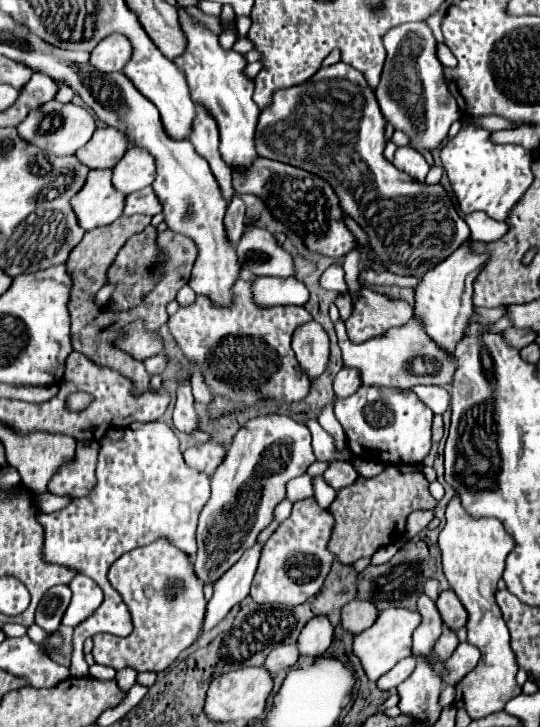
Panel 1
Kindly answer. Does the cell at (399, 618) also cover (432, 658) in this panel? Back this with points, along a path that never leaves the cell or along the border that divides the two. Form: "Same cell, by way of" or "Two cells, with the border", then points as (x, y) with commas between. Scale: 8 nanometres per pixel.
Two cells, with the border (412, 655), (413, 634), (415, 633), (415, 630), (420, 626), (420, 623), (422, 622), (422, 616), (420, 615), (420, 613), (418, 613), (417, 610)

